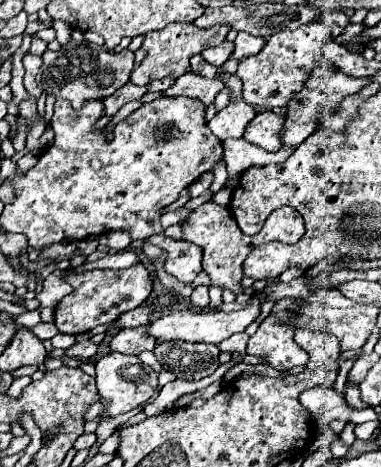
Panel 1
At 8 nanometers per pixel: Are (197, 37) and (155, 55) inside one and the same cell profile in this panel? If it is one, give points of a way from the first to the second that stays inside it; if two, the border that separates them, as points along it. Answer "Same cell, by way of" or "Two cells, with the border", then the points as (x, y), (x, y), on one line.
Same cell, by way of (175, 43)

